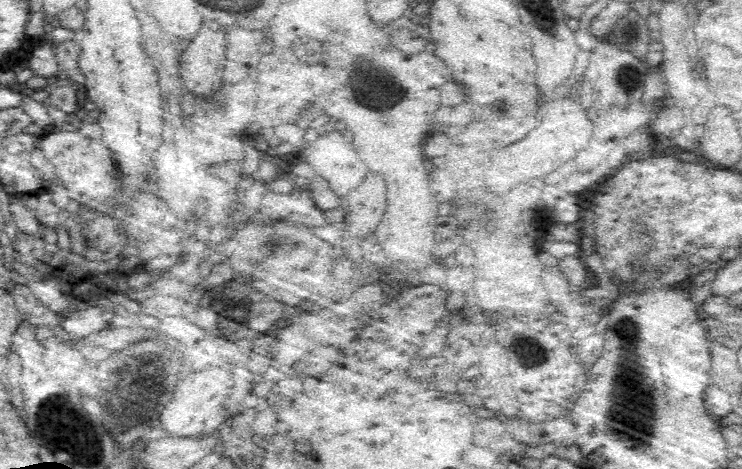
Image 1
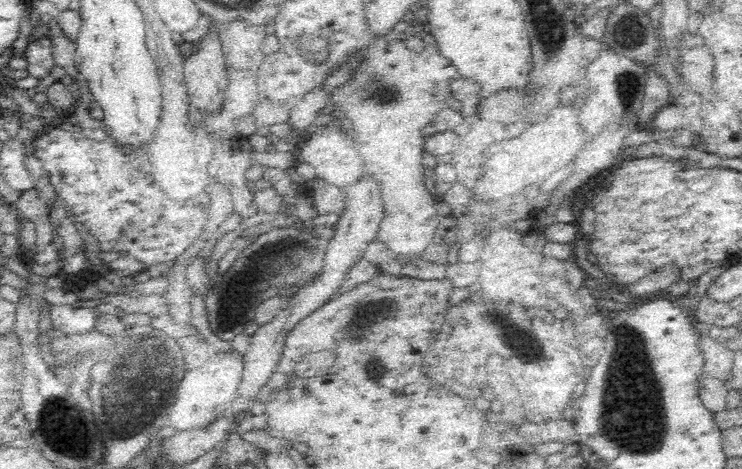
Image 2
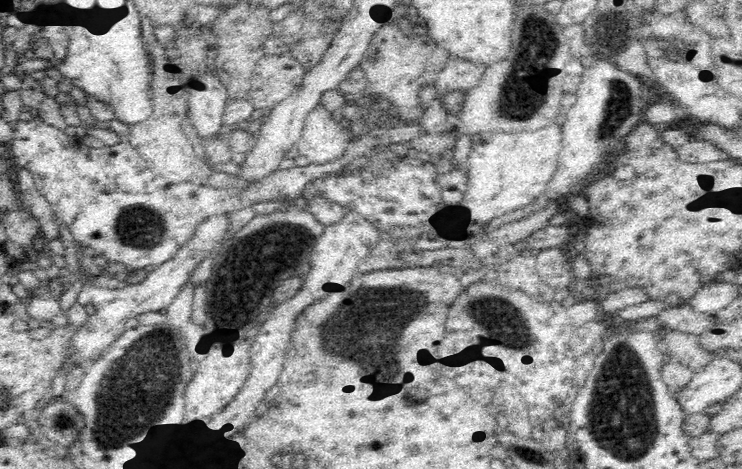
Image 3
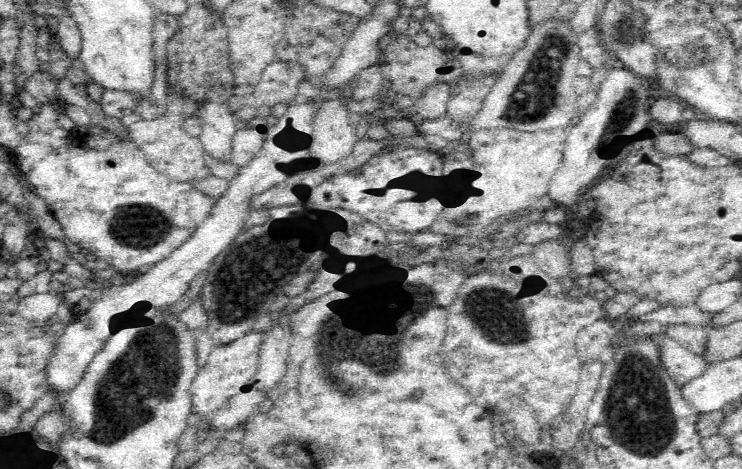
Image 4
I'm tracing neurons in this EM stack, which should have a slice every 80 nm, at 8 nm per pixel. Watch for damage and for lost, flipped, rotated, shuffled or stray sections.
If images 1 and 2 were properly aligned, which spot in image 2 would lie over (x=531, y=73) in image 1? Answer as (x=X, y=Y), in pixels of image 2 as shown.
(x=531, y=73)

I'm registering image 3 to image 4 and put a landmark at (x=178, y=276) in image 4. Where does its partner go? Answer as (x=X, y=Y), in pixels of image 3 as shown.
(x=179, y=275)

